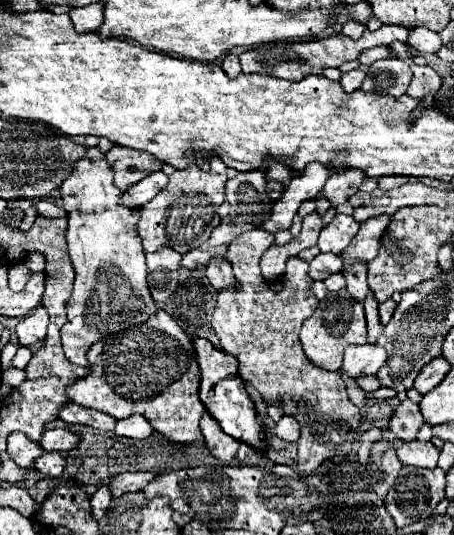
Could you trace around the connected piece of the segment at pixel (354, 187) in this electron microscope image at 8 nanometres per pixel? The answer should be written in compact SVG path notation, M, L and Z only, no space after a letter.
M351 169L351 173L333 173L325 187L323 187L323 195L331 201L331 205L341 205L347 203L347 199L359 191L359 185L365 181L367 177L363 177L363 173L359 173L357 169Z

